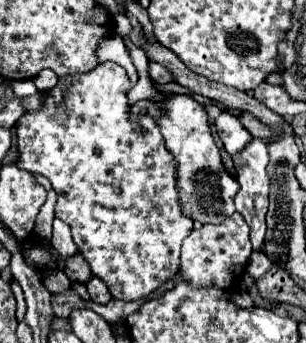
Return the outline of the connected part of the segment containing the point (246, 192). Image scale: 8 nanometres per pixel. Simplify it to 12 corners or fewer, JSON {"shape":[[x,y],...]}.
{"shape":[[252,138],[232,158],[236,210],[260,250],[266,234],[268,146]]}

